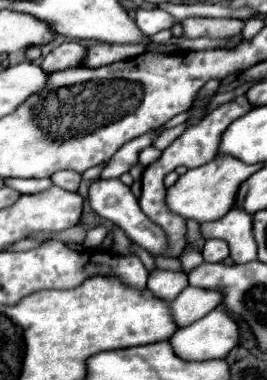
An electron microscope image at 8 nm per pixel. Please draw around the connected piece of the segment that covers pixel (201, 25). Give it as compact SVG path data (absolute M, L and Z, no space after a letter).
M186 17L180 21L184 39L194 37L232 37L242 31L244 21L240 19L212 19L212 17Z

